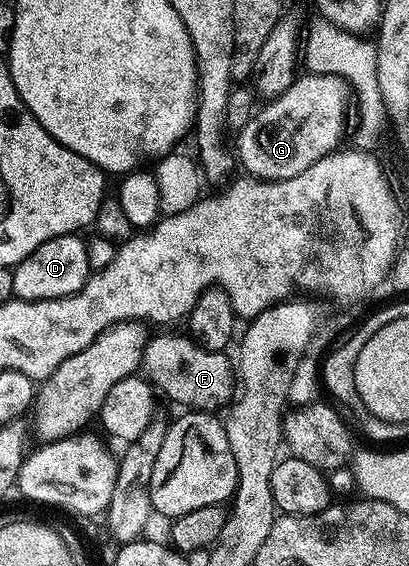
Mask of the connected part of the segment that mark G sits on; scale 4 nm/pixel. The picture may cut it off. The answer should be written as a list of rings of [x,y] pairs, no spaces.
[[[296,75],[289,90],[260,107],[250,122],[238,129],[237,160],[248,177],[271,181],[294,178],[342,145],[347,111],[353,108],[352,86],[339,76],[304,75]]]

